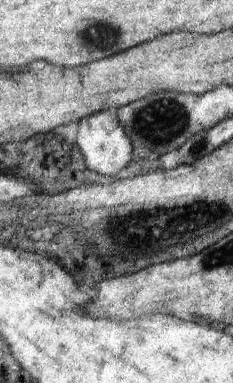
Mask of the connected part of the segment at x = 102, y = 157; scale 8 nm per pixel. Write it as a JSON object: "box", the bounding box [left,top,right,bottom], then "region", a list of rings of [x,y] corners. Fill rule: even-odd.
{"box":[76,110,133,177],"region":[[[103,110],[103,112],[86,116],[78,124],[76,143],[89,170],[96,174],[113,177],[129,164],[133,153],[131,140],[127,138],[123,124],[119,122],[117,116],[113,116],[112,111]]]}

